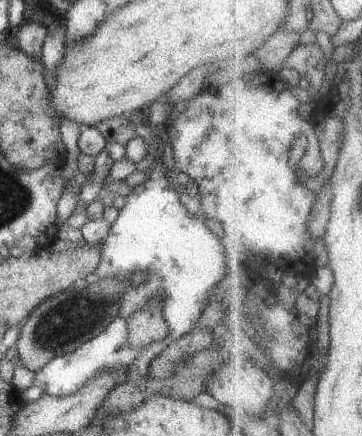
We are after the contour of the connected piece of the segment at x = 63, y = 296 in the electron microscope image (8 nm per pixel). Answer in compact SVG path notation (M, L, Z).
M134 271L126 280L116 277L99 278L97 282L88 283L83 289L72 287L48 296L22 323L16 344L19 363L35 373L54 360L54 357L63 357L74 352L115 320L121 309L121 297L127 287L141 285L148 278L144 271Z

